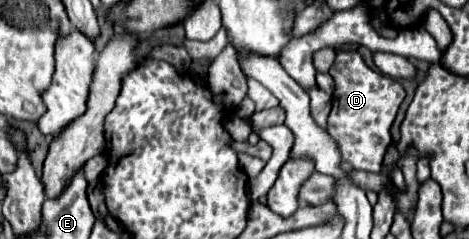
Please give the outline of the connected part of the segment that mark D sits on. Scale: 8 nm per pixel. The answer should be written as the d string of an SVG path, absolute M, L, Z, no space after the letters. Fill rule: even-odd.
M338 52L330 74L336 82L336 88L332 98L332 112L328 116L328 132L334 136L334 140L338 140L342 162L348 162L354 170L380 173L392 141L390 129L396 110L406 96L404 88L390 76L370 70L358 52Z

